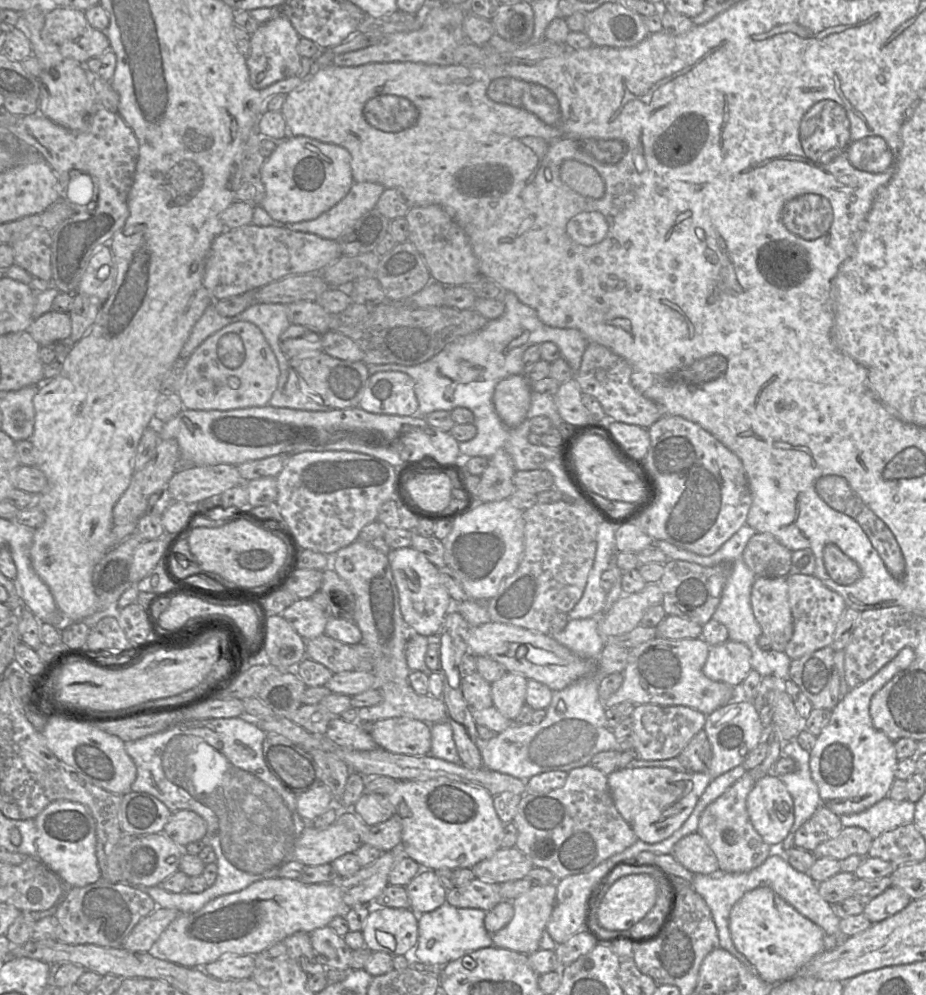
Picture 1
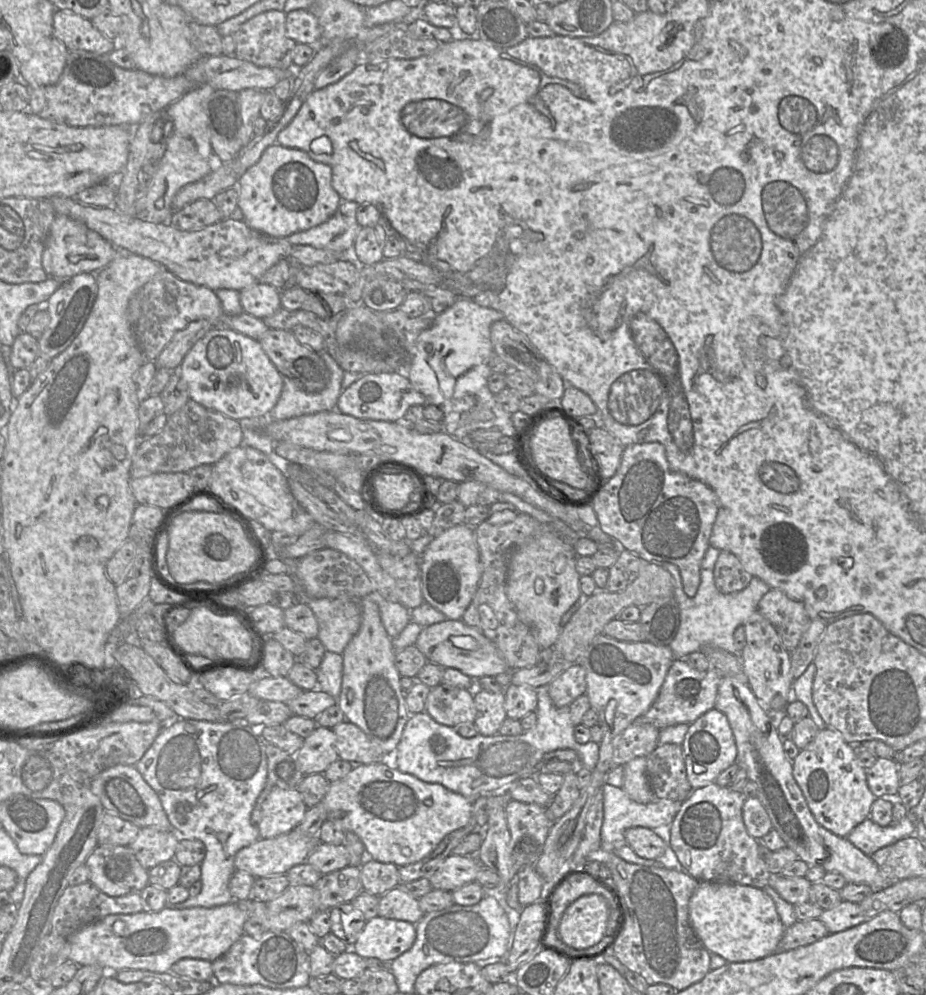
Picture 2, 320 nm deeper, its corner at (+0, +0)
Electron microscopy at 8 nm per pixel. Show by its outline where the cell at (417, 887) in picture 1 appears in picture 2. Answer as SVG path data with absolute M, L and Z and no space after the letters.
M395 887L379 897L378 916L416 924L423 916L418 899L401 887Z

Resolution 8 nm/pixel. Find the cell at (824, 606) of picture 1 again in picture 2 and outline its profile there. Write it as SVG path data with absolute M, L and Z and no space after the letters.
M770 589L757 610L774 626L786 650L795 650L811 621L804 603L789 598L781 590Z

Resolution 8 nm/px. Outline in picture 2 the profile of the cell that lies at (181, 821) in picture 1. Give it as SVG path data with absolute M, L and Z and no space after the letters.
M154 827L141 828L129 847L138 862L146 870L174 859L180 837L175 831L163 831Z

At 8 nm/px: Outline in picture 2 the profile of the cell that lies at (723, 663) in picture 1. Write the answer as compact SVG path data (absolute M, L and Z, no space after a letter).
M685 658L675 659L666 674L656 700L646 713L635 721L650 723L659 730L680 723L691 724L715 707L721 678L722 675L713 668L699 671L690 666Z

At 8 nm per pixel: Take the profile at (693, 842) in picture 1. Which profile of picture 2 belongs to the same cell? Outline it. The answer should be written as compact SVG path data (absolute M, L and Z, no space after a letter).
M633 827L625 831L625 840L633 851L646 859L657 859L666 850L662 829Z

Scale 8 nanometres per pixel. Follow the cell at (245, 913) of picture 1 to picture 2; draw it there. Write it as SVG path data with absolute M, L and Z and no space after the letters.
M231 902L213 908L194 907L172 909L166 906L158 912L139 912L136 914L112 914L78 930L67 938L69 943L69 961L78 966L99 965L108 972L121 970L148 970L156 973L170 971L173 964L185 958L215 961L244 934L243 925L247 915Z

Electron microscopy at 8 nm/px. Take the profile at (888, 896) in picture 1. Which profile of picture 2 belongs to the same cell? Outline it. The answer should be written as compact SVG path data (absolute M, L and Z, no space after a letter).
M842 901L832 909L823 910L818 919L824 923L829 934L833 934L861 924L867 917L859 903Z

